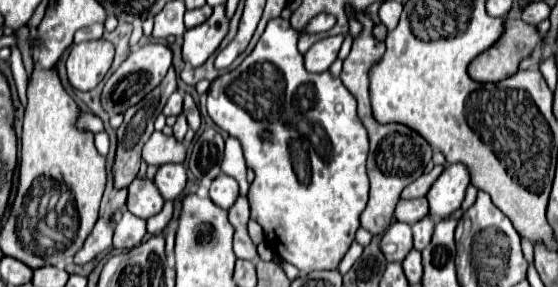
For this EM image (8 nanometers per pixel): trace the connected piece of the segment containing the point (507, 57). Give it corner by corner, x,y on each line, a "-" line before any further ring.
508,19
500,41
478,55
470,63
468,73
474,81
502,81
514,75
522,59
532,55
540,45
542,37
534,25
522,23
522,19

